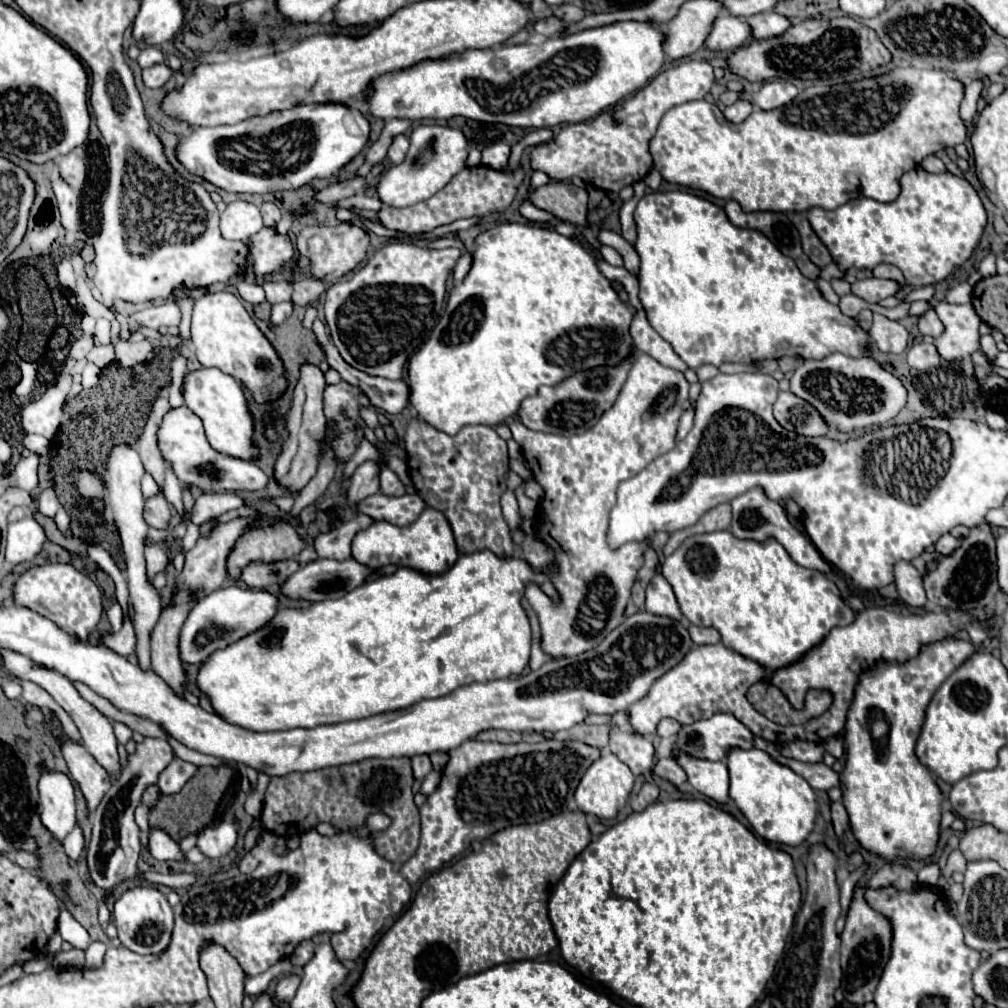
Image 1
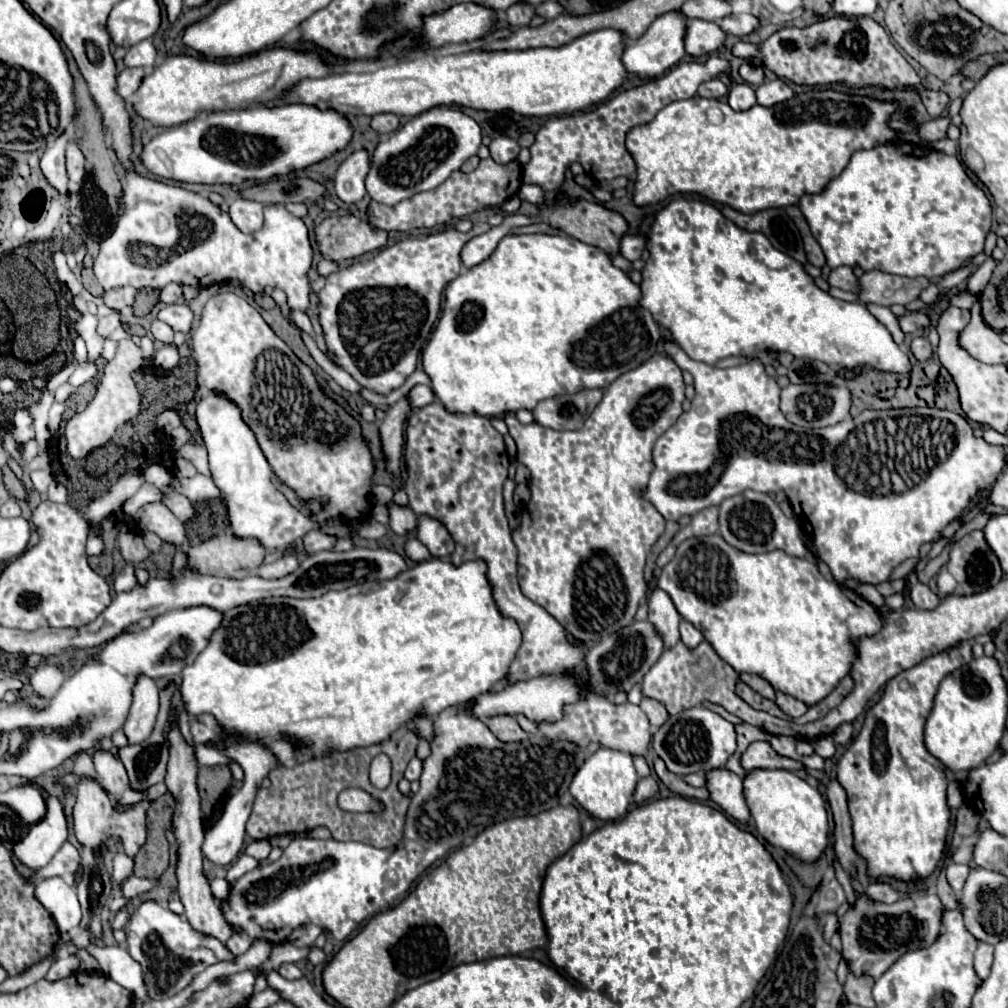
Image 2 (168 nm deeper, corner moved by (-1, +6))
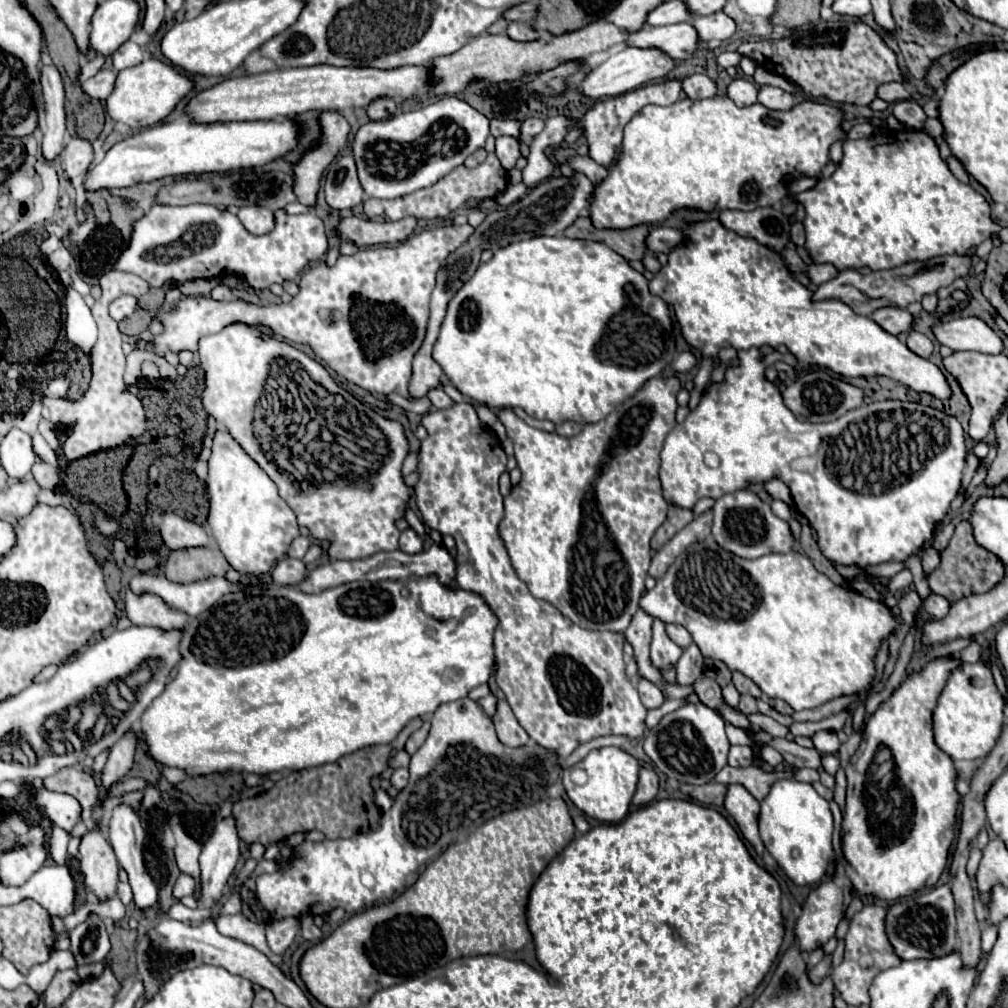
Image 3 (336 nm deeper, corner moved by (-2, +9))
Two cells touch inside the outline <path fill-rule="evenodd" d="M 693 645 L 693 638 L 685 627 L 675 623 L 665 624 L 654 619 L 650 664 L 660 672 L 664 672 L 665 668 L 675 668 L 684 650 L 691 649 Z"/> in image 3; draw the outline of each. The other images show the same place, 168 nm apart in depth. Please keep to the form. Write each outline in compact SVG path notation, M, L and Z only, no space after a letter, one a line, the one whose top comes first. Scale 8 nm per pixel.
M654 619L652 641L650 643L650 664L654 669L664 672L665 668L675 668L684 650L669 639L666 624Z
M675 623L666 624L665 629L669 639L675 642L676 645L679 645L681 649L685 650L693 647L693 638L690 637L689 631L682 625L676 625Z

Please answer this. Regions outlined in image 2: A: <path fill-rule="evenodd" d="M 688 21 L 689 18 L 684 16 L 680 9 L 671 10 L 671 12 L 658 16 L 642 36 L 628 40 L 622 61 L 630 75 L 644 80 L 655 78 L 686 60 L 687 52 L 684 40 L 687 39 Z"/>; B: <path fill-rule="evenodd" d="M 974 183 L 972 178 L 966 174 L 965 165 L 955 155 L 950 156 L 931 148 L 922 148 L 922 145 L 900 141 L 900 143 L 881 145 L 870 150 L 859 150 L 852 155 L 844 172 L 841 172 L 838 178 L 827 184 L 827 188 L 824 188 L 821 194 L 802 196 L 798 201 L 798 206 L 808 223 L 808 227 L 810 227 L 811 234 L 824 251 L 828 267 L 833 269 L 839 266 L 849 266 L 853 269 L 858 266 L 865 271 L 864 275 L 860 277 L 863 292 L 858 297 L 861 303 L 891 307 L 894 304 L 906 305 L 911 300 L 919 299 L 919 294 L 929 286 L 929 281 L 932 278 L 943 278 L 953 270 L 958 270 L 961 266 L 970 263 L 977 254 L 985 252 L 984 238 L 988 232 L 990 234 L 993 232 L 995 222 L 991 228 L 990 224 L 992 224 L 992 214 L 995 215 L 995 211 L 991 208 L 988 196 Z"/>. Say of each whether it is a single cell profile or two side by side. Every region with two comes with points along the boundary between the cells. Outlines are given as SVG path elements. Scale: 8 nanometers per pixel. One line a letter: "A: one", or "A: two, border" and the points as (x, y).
A: one
B: two, border (865, 271), (881, 268), (894, 274), (907, 277), (923, 276), (929, 280)

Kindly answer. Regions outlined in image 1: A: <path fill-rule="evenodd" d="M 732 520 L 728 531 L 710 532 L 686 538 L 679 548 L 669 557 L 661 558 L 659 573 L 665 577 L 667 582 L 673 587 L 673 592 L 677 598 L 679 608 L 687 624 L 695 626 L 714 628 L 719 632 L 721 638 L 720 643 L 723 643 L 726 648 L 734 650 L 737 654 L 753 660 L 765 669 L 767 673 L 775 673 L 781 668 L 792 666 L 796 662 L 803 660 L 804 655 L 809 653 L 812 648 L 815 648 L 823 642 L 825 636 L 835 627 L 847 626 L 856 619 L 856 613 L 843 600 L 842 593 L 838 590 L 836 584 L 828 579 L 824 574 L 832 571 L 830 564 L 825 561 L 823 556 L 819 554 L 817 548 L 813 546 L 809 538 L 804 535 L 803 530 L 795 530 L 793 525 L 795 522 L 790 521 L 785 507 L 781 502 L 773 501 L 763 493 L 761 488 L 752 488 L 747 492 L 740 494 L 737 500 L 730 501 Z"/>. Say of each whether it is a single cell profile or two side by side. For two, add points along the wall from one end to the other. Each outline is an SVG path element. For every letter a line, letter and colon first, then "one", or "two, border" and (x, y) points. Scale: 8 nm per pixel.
A: two, border (727, 531), (740, 539), (759, 542), (772, 537), (794, 561), (824, 573)

